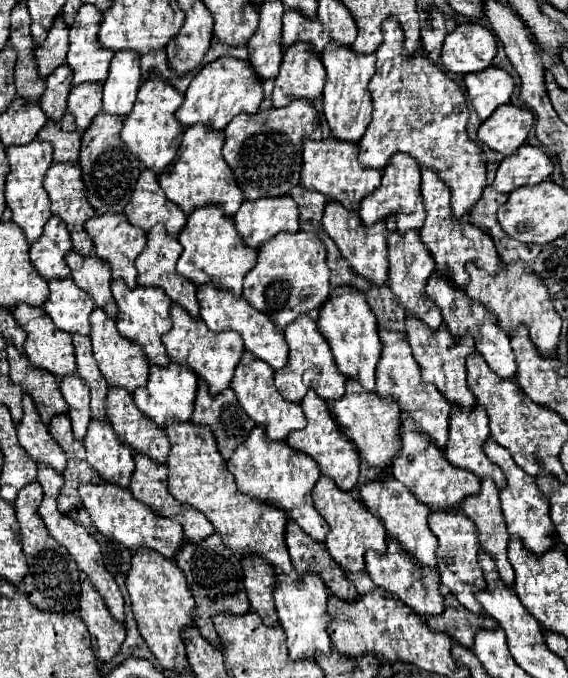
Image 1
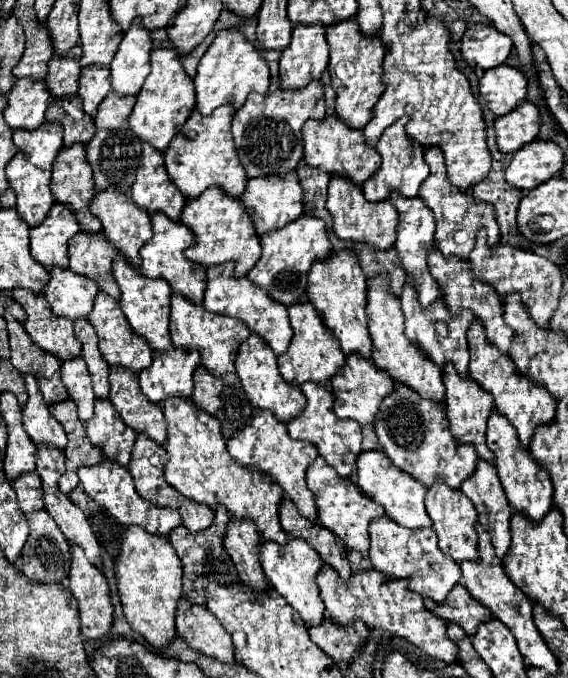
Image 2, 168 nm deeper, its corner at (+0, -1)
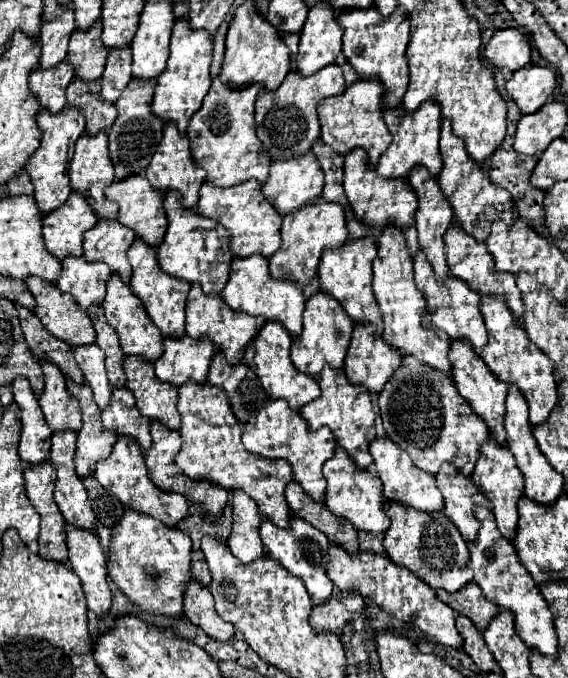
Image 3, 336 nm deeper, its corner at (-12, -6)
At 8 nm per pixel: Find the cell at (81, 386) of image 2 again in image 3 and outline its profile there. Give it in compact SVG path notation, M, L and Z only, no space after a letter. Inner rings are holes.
M82 344L74 348L74 354L76 354L76 362L84 372L86 382L92 386L98 408L106 408L110 404L112 386L108 384L108 376L104 368L104 352L96 344Z

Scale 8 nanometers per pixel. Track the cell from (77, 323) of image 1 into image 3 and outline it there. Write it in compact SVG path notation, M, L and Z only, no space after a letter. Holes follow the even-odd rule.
M66 256L56 284L62 292L72 294L82 308L88 308L92 304L102 304L110 272L106 264L88 264L82 256Z

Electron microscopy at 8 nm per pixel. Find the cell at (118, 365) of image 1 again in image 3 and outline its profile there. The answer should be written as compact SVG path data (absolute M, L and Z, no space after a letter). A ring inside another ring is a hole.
M114 272L108 278L108 292L106 292L106 298L102 302L102 308L106 312L108 324L118 332L120 346L122 346L126 356L142 356L146 360L158 360L160 358L160 354L162 354L160 330L148 320L148 316L144 312L144 304L140 304L140 298L136 294L132 294L130 286L124 284L120 280L120 276L116 276Z

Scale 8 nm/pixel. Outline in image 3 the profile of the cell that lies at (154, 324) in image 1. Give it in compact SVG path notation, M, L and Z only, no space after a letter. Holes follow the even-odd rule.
M140 238L132 242L128 250L128 260L132 264L130 288L144 302L152 322L160 328L164 336L174 336L174 338L184 336L184 308L186 308L186 296L188 296L190 284L184 280L172 280L172 276L160 272L158 268L160 264L156 260L156 248L148 248L148 244L142 244Z

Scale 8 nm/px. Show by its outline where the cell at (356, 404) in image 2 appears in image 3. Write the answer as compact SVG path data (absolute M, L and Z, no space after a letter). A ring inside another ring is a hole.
M354 326L348 356L344 360L344 372L352 384L362 384L368 390L380 392L400 362L400 352L388 348L384 338L376 336L372 328Z

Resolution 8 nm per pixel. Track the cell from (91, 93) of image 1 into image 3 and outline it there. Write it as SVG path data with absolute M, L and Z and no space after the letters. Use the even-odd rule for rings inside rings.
M110 52L106 70L102 74L102 98L116 102L122 90L132 80L132 52Z

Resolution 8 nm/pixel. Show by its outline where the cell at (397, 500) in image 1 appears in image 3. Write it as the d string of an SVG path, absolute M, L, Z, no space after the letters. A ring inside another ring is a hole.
M388 436L374 438L370 442L370 454L374 456L378 476L382 478L382 484L384 484L384 496L388 500L404 504L404 506L414 506L422 512L438 512L444 508L444 498L440 496L440 490L436 488L434 474L428 474L428 472L416 468L416 464L412 464L408 452L404 452L402 448L396 448L396 444L392 440L388 440Z

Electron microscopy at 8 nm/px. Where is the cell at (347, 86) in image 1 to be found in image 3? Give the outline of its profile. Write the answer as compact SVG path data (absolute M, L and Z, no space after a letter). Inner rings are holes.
M396 6L392 16L380 16L376 8L368 8L368 12L340 12L338 24L344 28L344 54L348 62L356 68L360 78L378 76L384 84L384 106L396 108L402 102L402 96L408 86L408 60L406 46L410 40L410 24L404 8Z

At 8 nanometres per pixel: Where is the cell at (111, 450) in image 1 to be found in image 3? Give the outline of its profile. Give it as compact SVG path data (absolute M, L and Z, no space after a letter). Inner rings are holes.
M128 388L112 390L112 400L108 408L102 410L102 424L106 430L134 438L142 450L148 450L148 446L152 444L150 420L146 416L140 416L134 396L132 392L128 392Z

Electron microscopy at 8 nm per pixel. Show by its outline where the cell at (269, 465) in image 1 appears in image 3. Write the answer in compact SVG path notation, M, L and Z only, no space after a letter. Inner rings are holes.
M268 400L254 418L244 422L242 442L248 452L266 456L266 458L284 458L290 462L294 480L300 482L300 486L318 502L324 500L326 480L322 474L322 466L328 458L332 458L336 448L336 438L332 436L330 428L318 428L310 430L308 422L300 416L300 412L288 408L286 400Z

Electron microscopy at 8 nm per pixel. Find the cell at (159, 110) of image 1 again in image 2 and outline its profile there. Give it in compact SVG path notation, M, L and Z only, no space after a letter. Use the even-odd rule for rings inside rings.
M174 49L152 51L152 55L150 55L152 71L146 77L146 81L144 81L144 85L136 97L136 105L128 117L128 123L132 125L132 131L136 133L136 137L140 141L152 145L160 153L164 153L168 149L170 141L180 131L184 121L190 117L192 107L196 103L194 83L184 73L184 69L178 61L180 61L180 55Z

